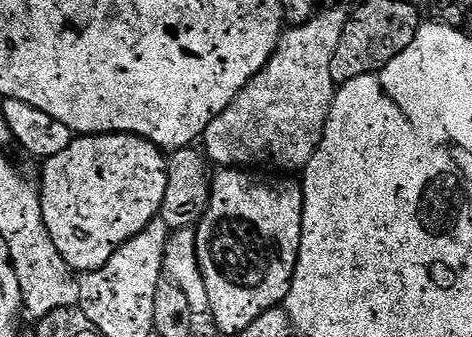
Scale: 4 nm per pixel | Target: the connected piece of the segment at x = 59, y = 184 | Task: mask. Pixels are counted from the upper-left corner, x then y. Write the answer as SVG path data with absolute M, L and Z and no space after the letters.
M82 135L75 137L63 153L55 153L55 157L44 160L39 178L39 194L41 196L41 208L43 209L43 221L45 231L51 237L55 249L59 249L59 257L67 261L67 265L74 273L86 273L95 271L107 265L112 255L127 241L131 241L136 234L143 233L151 221L160 216L163 205L163 193L167 193L167 169L169 168L166 156L162 148L157 147L149 139L141 139L137 135Z

